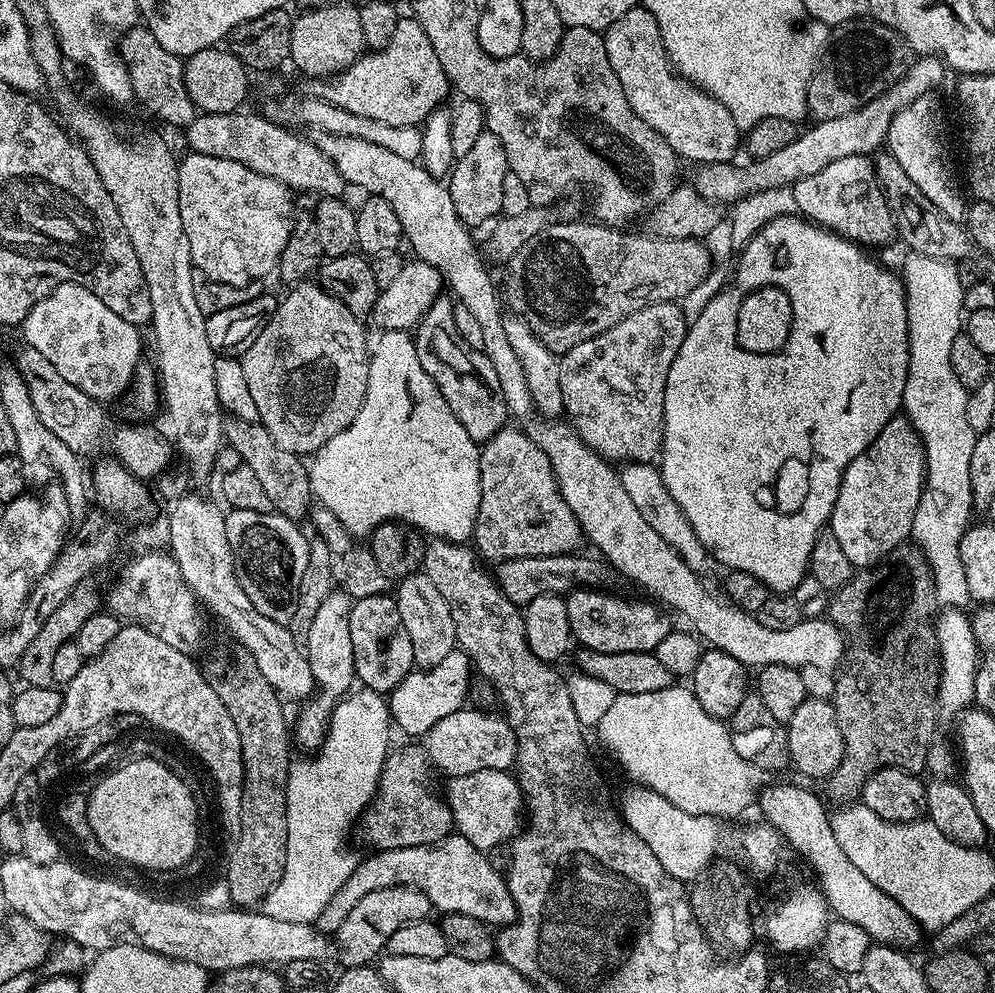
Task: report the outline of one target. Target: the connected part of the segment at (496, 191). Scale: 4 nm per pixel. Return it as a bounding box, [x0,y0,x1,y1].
[446,130,510,230]

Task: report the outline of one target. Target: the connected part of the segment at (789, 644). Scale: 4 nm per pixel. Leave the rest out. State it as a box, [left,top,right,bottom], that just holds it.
[530,422,846,672]

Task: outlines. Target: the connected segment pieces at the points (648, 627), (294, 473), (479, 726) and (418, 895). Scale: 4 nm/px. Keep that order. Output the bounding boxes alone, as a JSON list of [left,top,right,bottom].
[[567,587,670,654],[224,420,313,521],[422,706,517,777],[334,885,434,968]]

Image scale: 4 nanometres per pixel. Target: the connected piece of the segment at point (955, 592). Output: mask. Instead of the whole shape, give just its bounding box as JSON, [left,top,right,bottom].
[902,252,978,610]

